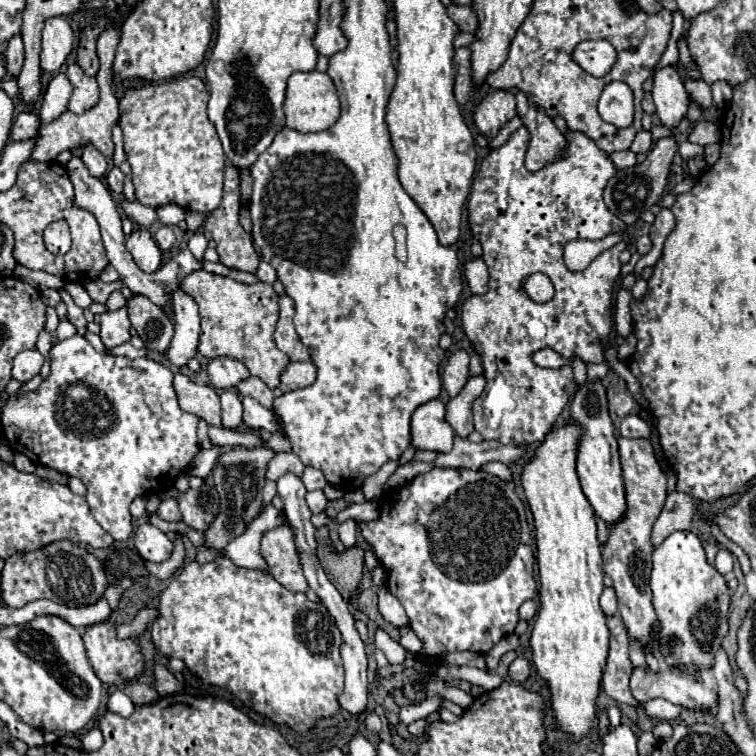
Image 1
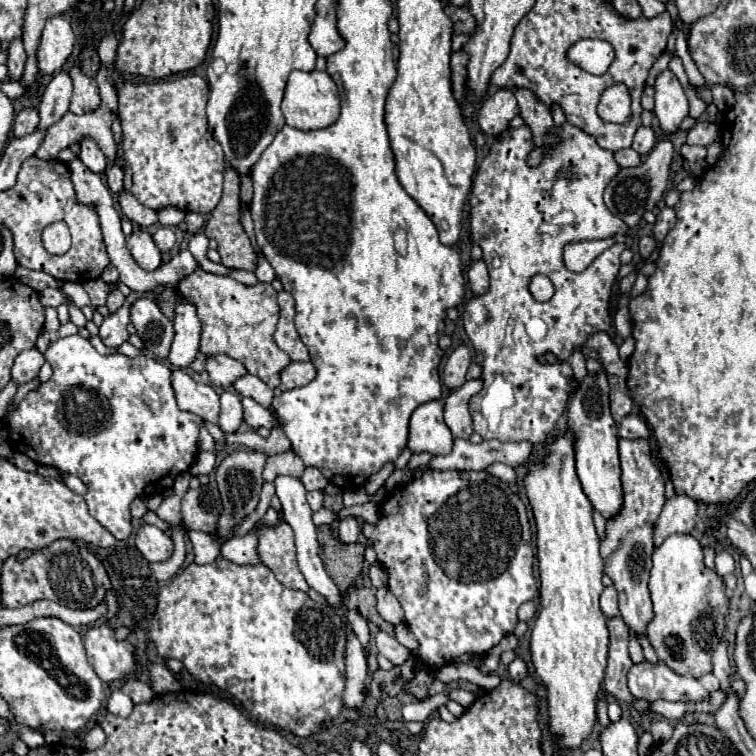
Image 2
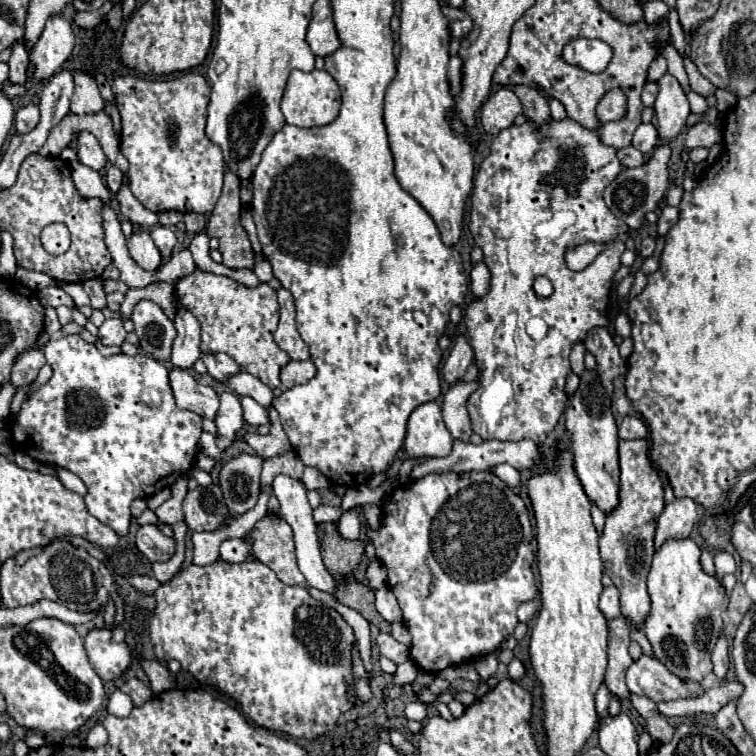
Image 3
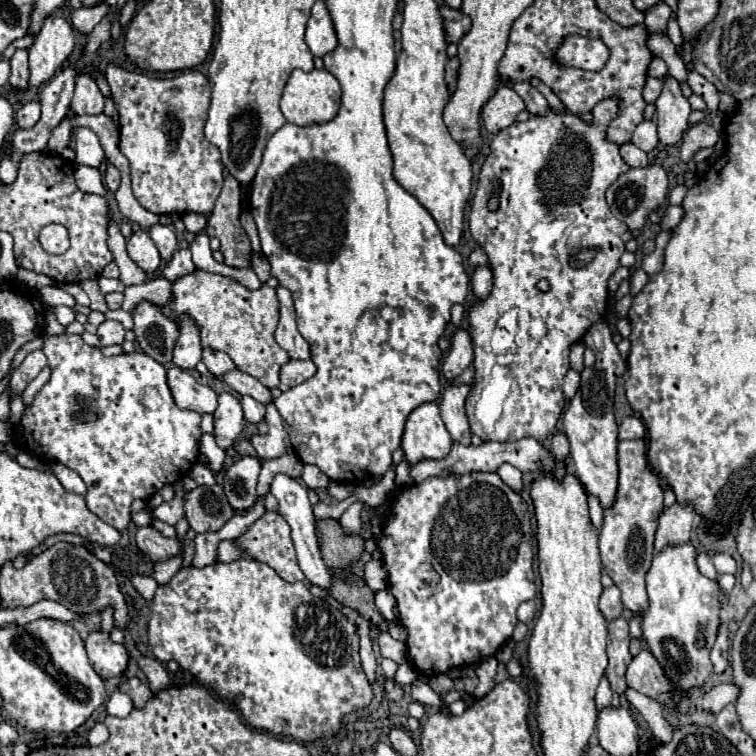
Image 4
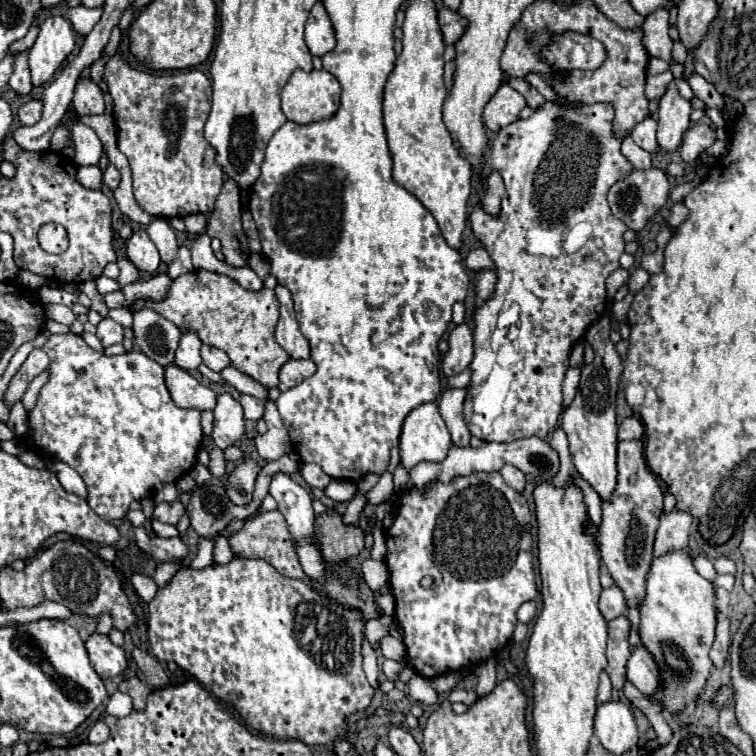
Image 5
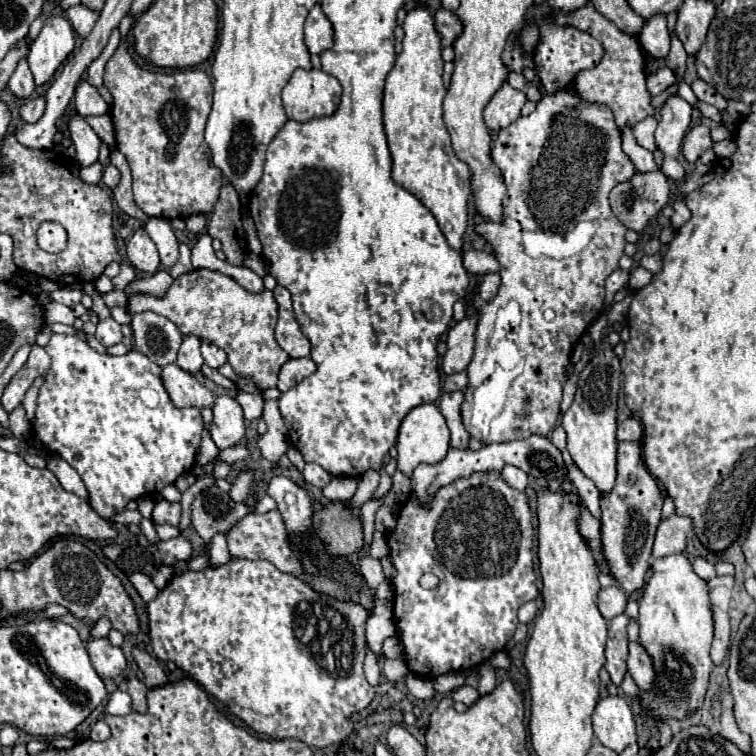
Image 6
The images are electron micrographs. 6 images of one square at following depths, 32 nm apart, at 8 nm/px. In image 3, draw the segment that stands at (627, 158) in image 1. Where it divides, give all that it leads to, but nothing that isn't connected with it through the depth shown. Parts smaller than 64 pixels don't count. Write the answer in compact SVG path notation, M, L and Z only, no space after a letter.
M626 146L626 148L622 148L622 150L618 152L618 160L620 160L620 164L626 166L626 168L642 166L642 164L644 164L644 154L638 152L638 150L632 148L632 146Z

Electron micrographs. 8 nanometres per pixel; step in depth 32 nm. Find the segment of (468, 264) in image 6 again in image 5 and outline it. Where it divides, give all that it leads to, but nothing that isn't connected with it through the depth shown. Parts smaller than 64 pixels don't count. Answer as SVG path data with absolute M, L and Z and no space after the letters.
M476 248L466 256L466 266L470 270L484 270L484 268L494 268L492 258L488 256L488 252L484 248Z

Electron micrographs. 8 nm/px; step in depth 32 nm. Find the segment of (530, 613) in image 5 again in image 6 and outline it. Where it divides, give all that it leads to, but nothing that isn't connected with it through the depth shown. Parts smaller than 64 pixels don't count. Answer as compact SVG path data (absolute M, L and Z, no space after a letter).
M526 602L526 604L522 604L522 606L520 606L520 610L518 610L518 620L520 620L522 624L528 624L528 622L532 622L532 620L534 620L536 612L538 612L536 602Z

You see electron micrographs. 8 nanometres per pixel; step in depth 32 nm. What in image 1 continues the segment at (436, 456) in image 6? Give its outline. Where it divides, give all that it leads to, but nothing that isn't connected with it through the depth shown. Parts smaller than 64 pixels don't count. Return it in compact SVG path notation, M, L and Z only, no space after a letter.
M436 398L422 404L412 416L412 446L418 450L452 450L454 432L446 420L446 404Z

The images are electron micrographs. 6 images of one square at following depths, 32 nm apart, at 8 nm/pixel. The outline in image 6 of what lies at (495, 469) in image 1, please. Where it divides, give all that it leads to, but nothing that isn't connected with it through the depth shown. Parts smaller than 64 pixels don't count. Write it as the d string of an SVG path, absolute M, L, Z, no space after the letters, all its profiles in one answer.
M504 466L502 468L502 476L516 490L524 490L526 484L528 484L528 476L520 468L516 468L516 466Z

